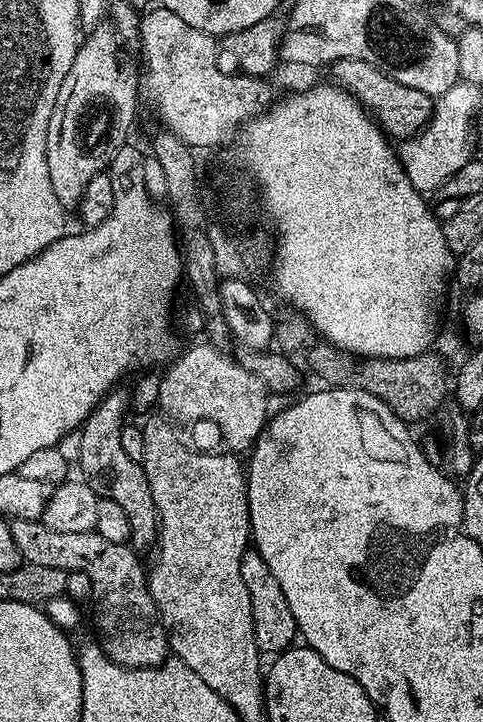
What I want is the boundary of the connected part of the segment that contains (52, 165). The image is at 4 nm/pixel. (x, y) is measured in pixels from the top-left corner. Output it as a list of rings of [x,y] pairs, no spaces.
[[[108,22],[100,23],[94,31],[87,33],[83,37],[80,47],[76,49],[74,54],[74,66],[70,66],[70,70],[58,90],[54,114],[50,114],[50,130],[46,134],[46,162],[50,170],[50,186],[54,186],[54,194],[58,197],[58,202],[66,210],[79,209],[82,194],[86,190],[86,186],[90,186],[90,178],[94,178],[99,172],[107,172],[117,150],[129,143],[128,135],[131,134],[132,123],[136,120],[136,76],[124,65],[123,47],[125,48],[125,45],[122,43],[119,34],[116,33],[115,27]]]

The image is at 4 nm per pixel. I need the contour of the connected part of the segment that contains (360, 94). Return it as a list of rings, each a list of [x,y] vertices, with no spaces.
[[[338,60],[331,65],[330,72],[333,76],[331,79],[346,89],[363,108],[368,109],[372,119],[393,141],[409,140],[428,125],[434,107],[433,97],[422,94],[422,90],[414,90],[414,86],[402,86],[402,82],[394,82],[394,78],[390,78],[384,69],[361,60]]]

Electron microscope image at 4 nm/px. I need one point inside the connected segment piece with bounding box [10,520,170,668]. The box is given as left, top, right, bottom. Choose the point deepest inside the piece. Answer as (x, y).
(131, 634)

